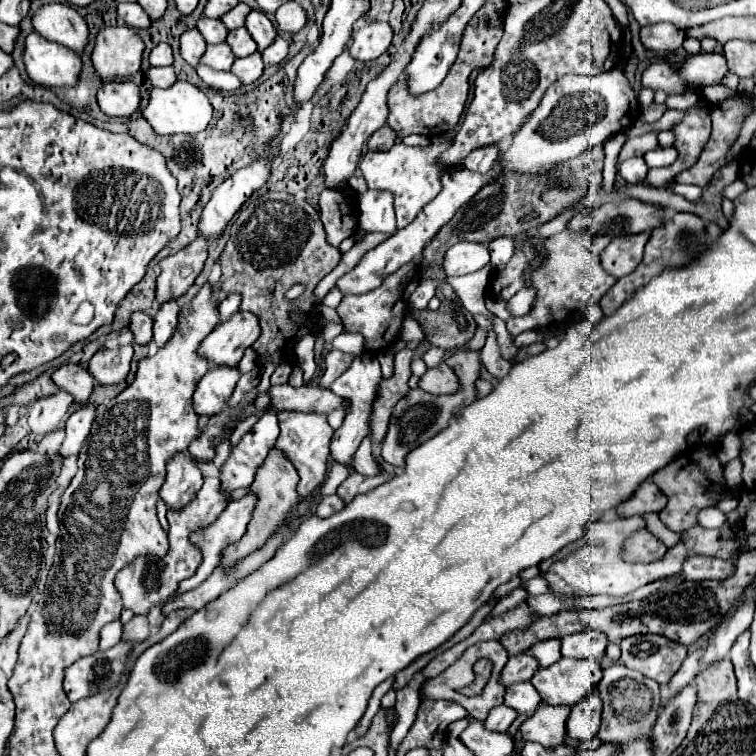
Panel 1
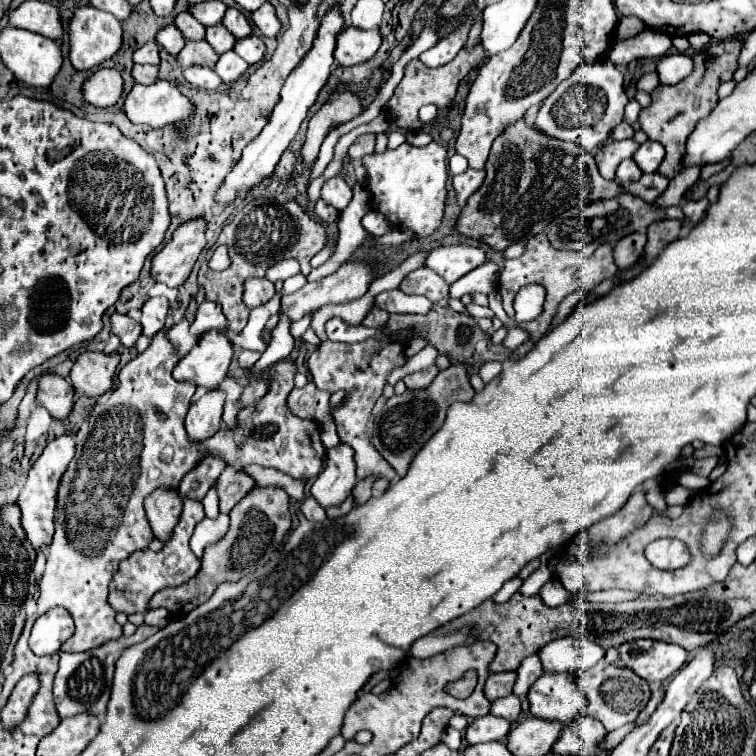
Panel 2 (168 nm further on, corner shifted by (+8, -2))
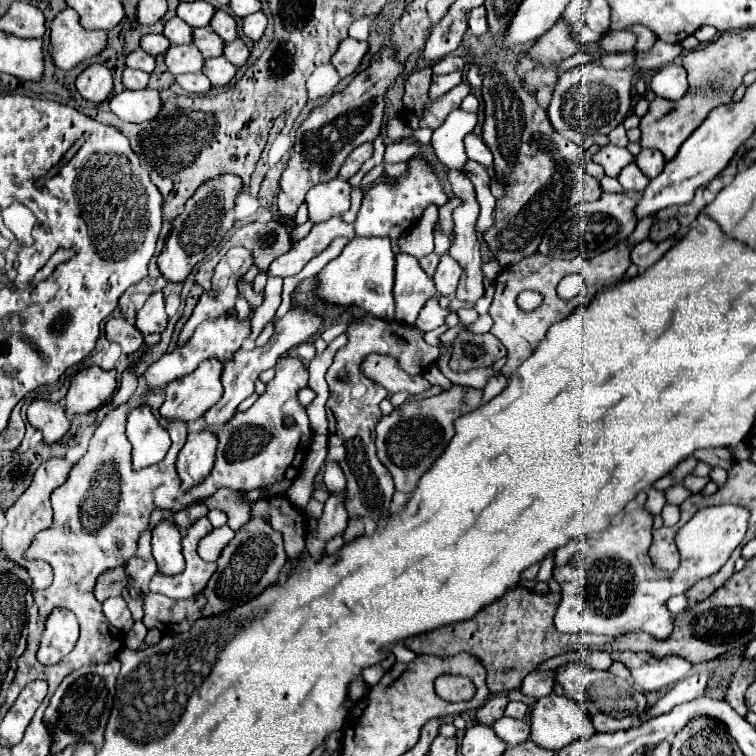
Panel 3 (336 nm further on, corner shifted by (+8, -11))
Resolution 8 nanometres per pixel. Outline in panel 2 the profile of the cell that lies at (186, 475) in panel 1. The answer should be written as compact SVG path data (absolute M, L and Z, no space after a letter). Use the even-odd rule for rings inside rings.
M159 487L157 491L153 491L153 495L147 495L145 513L153 527L155 537L167 541L167 537L171 535L173 527L179 521L181 507L183 507L183 499L181 495L177 495L177 489Z

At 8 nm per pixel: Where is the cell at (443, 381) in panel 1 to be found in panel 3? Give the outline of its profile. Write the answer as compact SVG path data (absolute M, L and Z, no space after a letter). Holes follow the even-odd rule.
M369 354L363 360L361 372L365 378L373 380L375 384L381 384L389 394L395 392L409 392L409 394L421 394L431 384L423 376L409 376L403 368L399 368L397 360L387 354Z

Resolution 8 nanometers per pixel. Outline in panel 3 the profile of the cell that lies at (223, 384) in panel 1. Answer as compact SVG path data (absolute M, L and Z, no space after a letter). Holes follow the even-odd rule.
M199 430L189 436L177 458L177 474L181 478L181 488L191 490L199 486L211 472L215 460L217 436L213 430Z

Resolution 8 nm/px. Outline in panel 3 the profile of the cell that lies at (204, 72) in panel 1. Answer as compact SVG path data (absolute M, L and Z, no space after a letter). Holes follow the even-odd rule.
M179 74L175 78L177 78L177 84L191 94L205 94L211 90L211 82L203 74Z

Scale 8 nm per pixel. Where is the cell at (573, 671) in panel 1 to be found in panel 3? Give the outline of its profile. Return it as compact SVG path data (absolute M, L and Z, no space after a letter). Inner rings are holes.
M549 694L545 698L539 698L531 710L531 740L545 750L557 752L575 740L593 736L595 732L597 730L593 728L593 722L589 720L585 710L575 700L561 698L557 694Z

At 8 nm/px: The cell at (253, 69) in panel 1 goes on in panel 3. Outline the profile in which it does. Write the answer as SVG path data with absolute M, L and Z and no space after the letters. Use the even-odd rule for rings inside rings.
M217 56L217 58L207 58L203 64L203 74L211 80L213 86L225 86L231 82L231 78L235 76L237 68L233 64L229 64L229 60L225 60L225 56Z

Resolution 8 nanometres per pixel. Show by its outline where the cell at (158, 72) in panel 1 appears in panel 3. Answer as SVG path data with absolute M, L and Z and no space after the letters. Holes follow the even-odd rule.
M131 68L123 70L123 86L127 90L143 90L147 88L147 82L149 82L149 74L141 70L131 70Z

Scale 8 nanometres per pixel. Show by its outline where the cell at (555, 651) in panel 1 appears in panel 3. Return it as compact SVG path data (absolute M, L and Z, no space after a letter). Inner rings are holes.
M509 702L509 704L507 704L507 710L505 710L505 716L523 720L523 718L527 716L527 706L525 706L523 702Z

